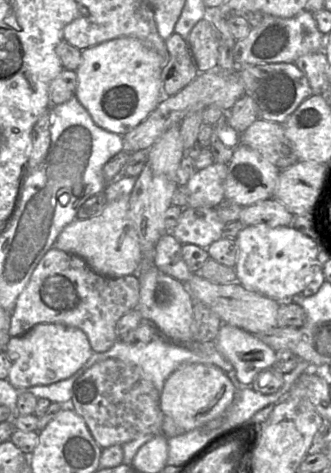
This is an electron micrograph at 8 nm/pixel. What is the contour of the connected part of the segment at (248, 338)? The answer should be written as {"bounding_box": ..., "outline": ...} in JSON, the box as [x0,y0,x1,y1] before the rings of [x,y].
{"bounding_box":[213,324,276,385],"outline":[[[223,324],[213,340],[215,348],[233,366],[241,385],[250,385],[262,370],[274,366],[276,351],[257,336]]]}

